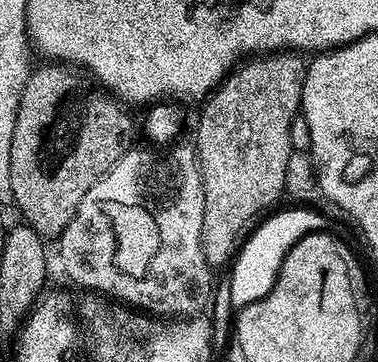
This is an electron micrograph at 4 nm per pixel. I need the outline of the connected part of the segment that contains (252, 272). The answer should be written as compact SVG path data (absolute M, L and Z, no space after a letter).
M310 206L294 207L298 208L286 208L283 212L275 211L273 214L270 214L275 214L275 216L267 215L265 219L245 237L245 240L247 239L246 245L244 245L244 240L241 247L237 249L239 252L238 257L234 260L234 269L228 273L232 292L231 306L234 310L247 308L252 302L264 298L264 294L268 294L268 290L272 290L272 286L278 277L280 266L288 254L288 250L292 250L292 246L297 240L304 238L309 232L316 232L327 227L326 220L320 213L313 212L312 209L306 208Z

